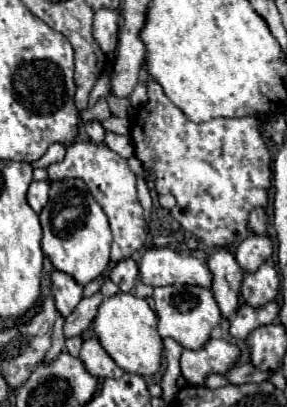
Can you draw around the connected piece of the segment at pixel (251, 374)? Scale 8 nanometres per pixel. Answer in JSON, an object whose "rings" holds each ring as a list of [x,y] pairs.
{"rings":[[[251,363],[247,365],[235,365],[225,373],[227,381],[233,385],[245,385],[245,383],[261,383],[265,379],[271,377],[269,371],[261,371],[257,367],[253,367]]]}

